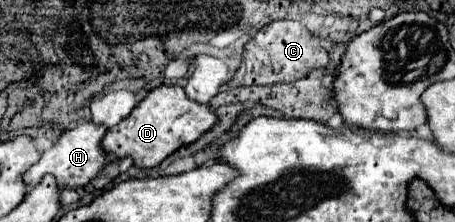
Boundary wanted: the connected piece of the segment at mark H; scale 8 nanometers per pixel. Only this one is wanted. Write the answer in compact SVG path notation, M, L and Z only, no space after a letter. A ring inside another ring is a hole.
M81 123L73 129L63 131L59 141L49 151L45 151L41 155L41 159L25 173L25 185L33 187L43 179L43 175L53 175L57 179L59 191L85 187L93 177L97 177L97 173L107 163L107 155L101 149L101 139L105 133L107 133L107 129L103 125L95 125L95 123Z

